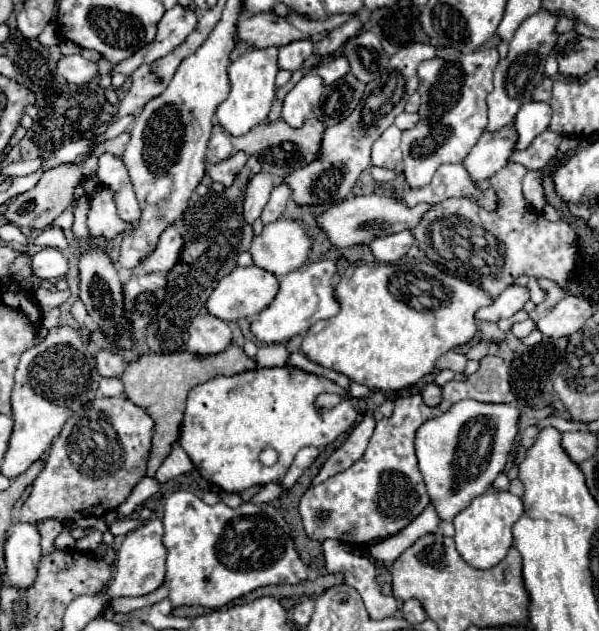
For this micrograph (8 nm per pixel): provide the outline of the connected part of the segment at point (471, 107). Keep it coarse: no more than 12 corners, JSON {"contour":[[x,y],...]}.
{"contour":[[498,49],[418,67],[420,121],[402,133],[410,189],[460,163],[488,125]]}

